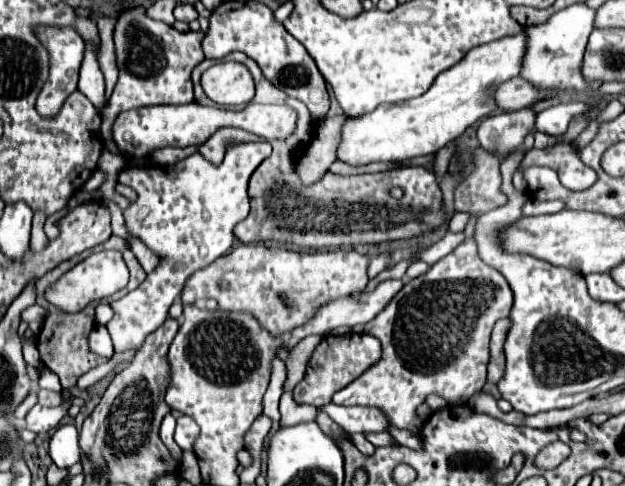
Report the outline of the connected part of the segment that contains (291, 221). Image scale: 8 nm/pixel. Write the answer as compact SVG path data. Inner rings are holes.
M233 52L221 60L203 60L193 70L193 84L195 84L195 102L203 106L217 106L211 102L205 92L201 90L199 76L217 62L243 62L255 80L255 100L259 104L287 104L297 112L297 128L291 136L283 140L271 140L273 152L265 160L265 168L261 168L261 182L249 184L249 198L251 198L251 212L249 216L235 226L237 240L249 242L265 242L265 240L279 240L291 242L303 248L333 248L333 246L349 246L349 244L379 244L385 240L401 240L419 236L427 230L435 230L443 224L445 216L441 212L441 190L435 184L435 174L425 168L407 168L407 176L335 176L325 174L313 186L303 186L295 174L295 160L291 152L295 148L307 146L313 136L313 126L309 124L311 114L303 102L289 98L283 90L277 90L263 74L261 68L249 60L243 52ZM399 186L403 196L399 200L389 196L389 188Z

